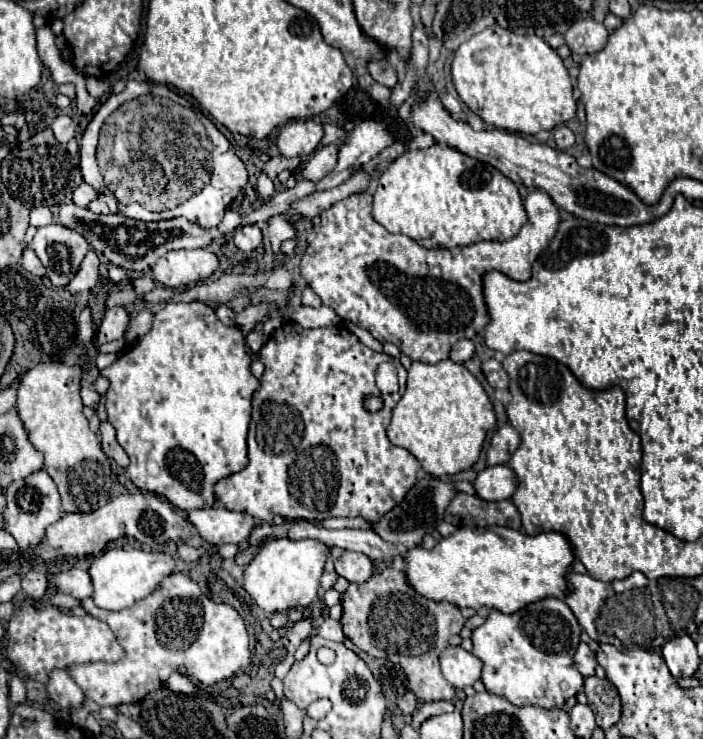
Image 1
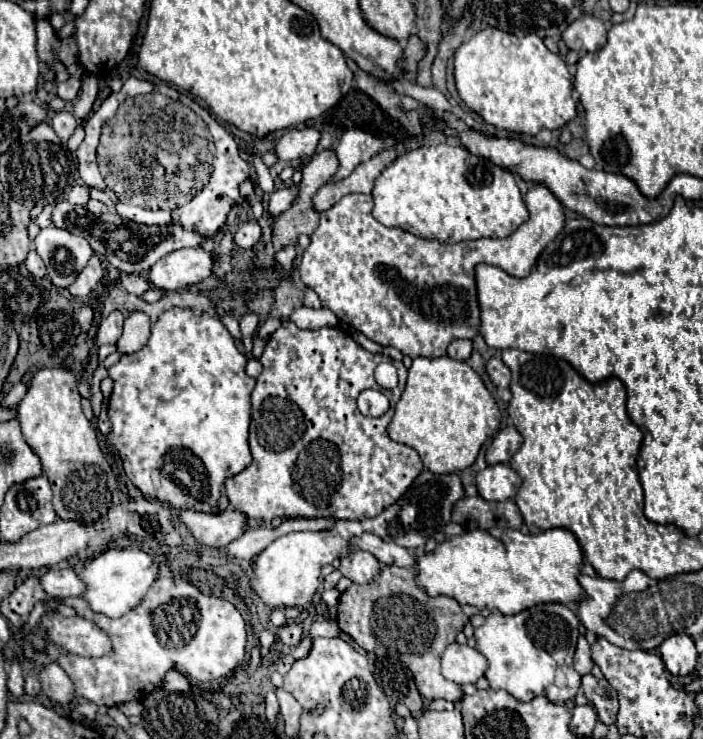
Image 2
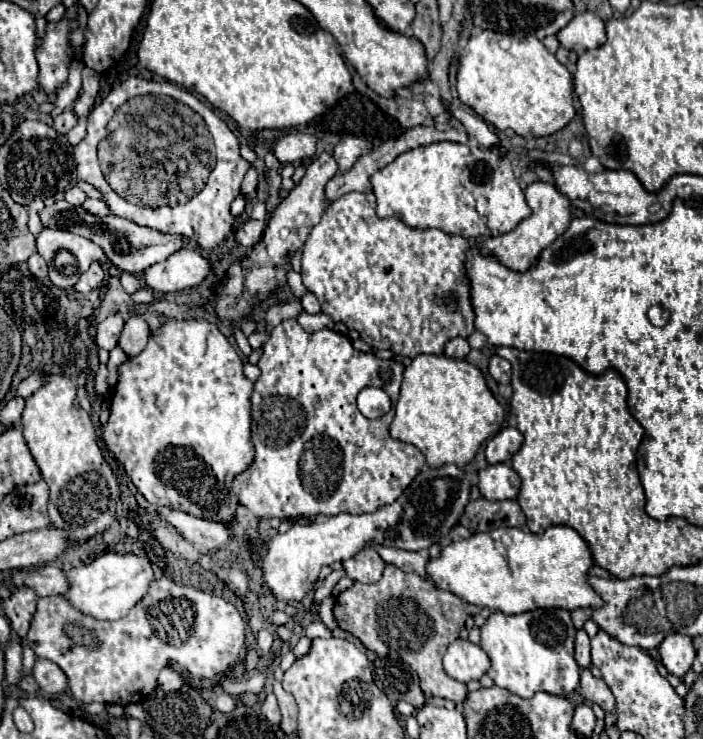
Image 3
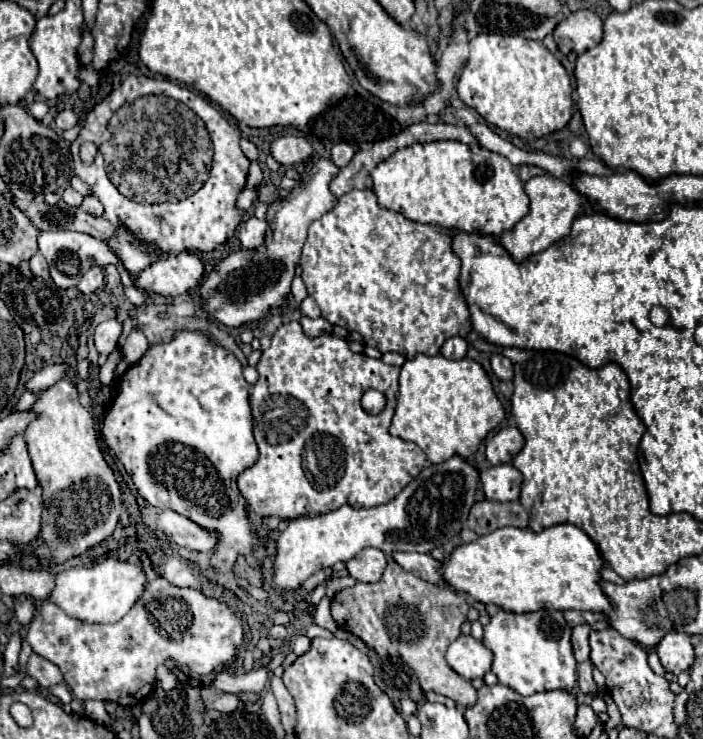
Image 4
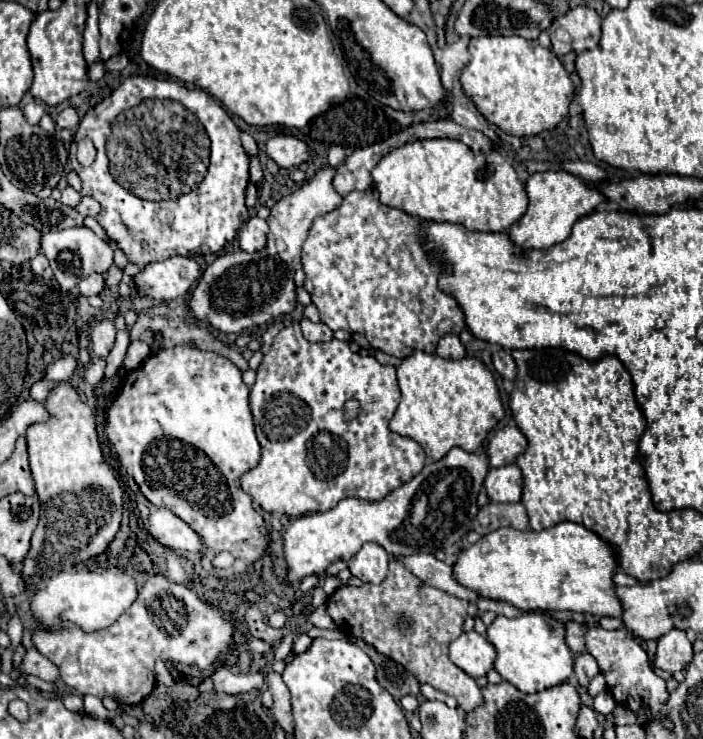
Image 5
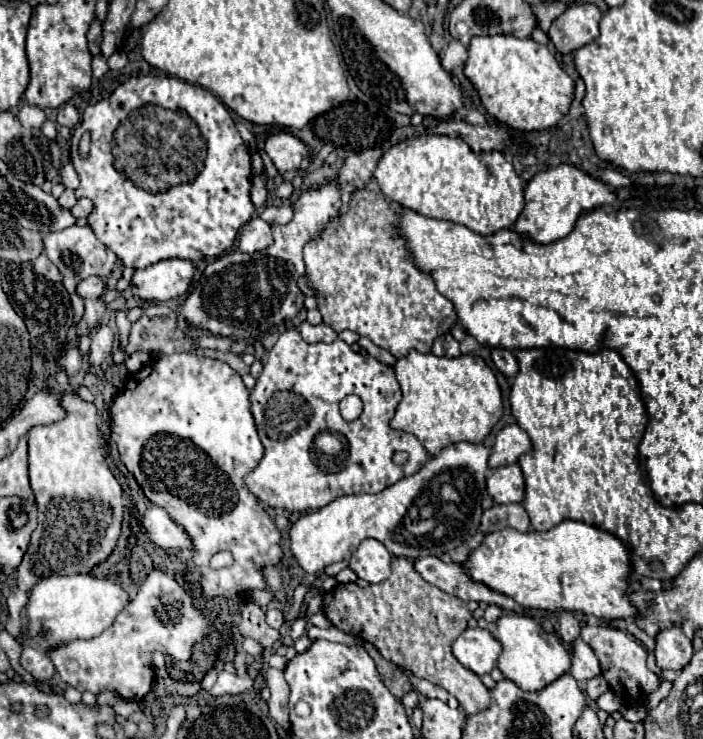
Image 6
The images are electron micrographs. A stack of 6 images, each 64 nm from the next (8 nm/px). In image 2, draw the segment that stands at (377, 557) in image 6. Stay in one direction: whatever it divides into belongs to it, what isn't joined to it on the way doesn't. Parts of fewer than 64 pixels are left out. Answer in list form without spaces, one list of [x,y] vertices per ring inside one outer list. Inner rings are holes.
[[[356,550],[354,554],[340,560],[340,572],[352,582],[368,584],[380,574],[380,562],[370,552]]]

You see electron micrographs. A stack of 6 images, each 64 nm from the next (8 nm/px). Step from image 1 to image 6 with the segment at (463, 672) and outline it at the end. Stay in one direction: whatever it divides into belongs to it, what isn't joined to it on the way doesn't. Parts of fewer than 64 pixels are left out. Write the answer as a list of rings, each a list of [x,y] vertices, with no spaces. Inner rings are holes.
[[[466,628],[452,644],[456,660],[478,676],[488,674],[502,652],[496,636],[486,628]]]

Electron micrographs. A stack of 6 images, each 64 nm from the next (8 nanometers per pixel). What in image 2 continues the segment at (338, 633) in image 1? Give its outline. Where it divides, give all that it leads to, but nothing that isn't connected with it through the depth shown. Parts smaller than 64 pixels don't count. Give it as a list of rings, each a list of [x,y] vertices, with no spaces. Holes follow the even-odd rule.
[[[328,620],[312,622],[312,626],[308,630],[308,636],[310,638],[318,638],[318,636],[322,636],[322,638],[334,638],[334,636],[338,636],[338,626],[332,624],[332,622],[328,622]]]

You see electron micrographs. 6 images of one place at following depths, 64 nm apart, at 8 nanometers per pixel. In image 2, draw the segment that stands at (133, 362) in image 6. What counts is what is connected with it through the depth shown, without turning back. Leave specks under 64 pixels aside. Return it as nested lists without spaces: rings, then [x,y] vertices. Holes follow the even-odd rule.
[[[132,312],[124,322],[124,332],[116,344],[120,354],[138,352],[150,338],[150,318],[144,312]]]

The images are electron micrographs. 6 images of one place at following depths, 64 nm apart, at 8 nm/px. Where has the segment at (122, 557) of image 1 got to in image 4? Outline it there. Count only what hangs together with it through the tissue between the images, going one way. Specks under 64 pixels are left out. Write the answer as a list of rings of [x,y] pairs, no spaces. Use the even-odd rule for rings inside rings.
[[[104,558],[92,568],[70,568],[54,576],[54,588],[48,602],[60,606],[68,616],[86,624],[114,624],[118,622],[144,592],[146,574],[140,564],[120,562],[116,558]]]

